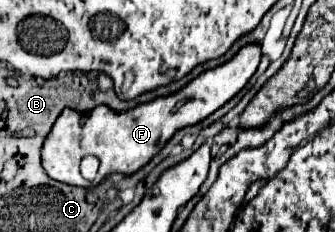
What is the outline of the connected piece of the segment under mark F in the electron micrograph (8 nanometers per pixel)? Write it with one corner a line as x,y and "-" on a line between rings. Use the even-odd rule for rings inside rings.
253,42
253,44
245,44
229,62
201,72
185,88
169,96
159,96
151,102
139,104
127,112
115,112
109,110
109,106
97,106
81,114
77,110
65,108
57,118
57,122
53,124
43,146
45,172
53,180
73,186
83,186
83,188
97,186
111,172
121,172
121,174
137,172
165,146
165,142
173,136
175,130
201,122
211,112
221,108
227,100
231,100
255,74
259,60
261,60
261,44
-
85,154
93,154
101,160
97,178
91,184
79,172
79,162

